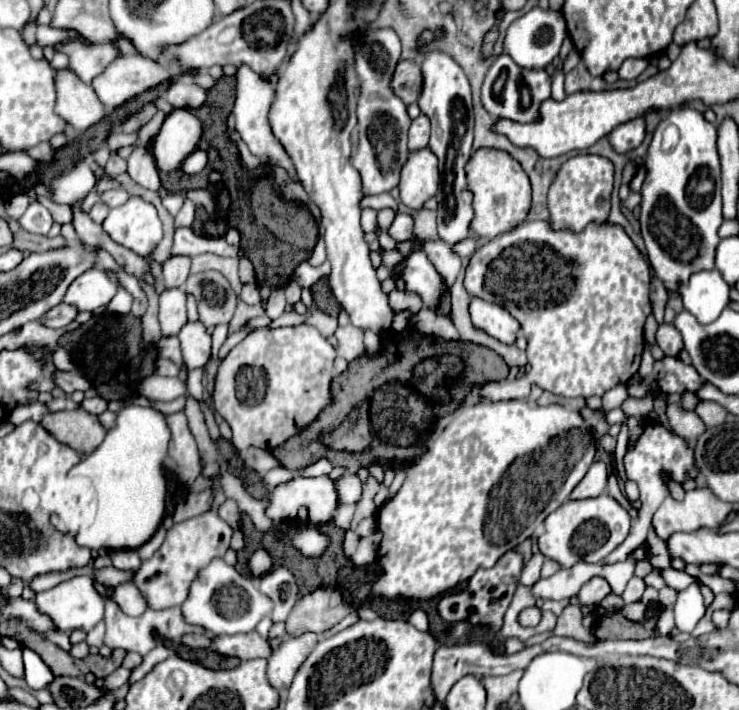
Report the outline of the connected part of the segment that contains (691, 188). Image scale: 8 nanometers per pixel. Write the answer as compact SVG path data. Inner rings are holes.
M689 106L669 110L657 124L653 140L645 156L645 182L641 188L641 234L647 246L655 276L675 294L675 282L689 278L695 270L711 270L715 248L719 244L717 230L723 222L721 194L719 194L719 154L715 150L715 124ZM675 124L681 140L674 149L662 150L663 128Z

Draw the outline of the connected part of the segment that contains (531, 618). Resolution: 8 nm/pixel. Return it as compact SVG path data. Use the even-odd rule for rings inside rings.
M535 606L523 610L523 614L519 616L519 622L523 622L523 626L537 626L539 620L541 620L541 610Z

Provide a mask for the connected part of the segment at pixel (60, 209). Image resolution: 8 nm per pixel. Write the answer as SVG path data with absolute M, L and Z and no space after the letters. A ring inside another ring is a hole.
M39 196L39 202L49 208L51 216L53 216L53 220L55 220L57 224L63 226L63 224L73 222L73 210L71 210L69 206L55 206L53 202L47 202L47 198L43 198L43 196Z

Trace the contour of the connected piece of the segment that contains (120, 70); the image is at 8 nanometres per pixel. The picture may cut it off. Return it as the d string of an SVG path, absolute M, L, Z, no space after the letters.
M119 56L95 80L93 90L107 110L115 110L123 102L159 86L169 78L169 70L145 56Z

